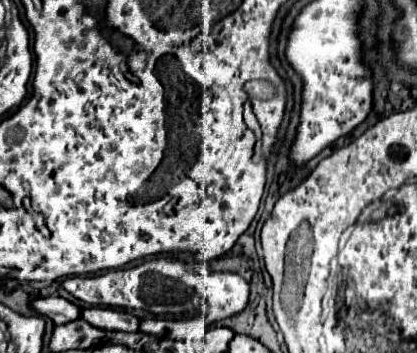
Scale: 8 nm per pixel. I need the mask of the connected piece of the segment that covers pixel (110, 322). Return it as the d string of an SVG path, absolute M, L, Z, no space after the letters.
M88 307L82 311L82 319L86 319L92 327L104 329L104 331L138 331L140 321L120 309L110 309L110 307Z

